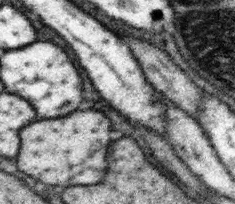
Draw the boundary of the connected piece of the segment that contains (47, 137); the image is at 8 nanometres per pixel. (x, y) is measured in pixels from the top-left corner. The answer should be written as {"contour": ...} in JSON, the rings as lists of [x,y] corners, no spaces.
{"contour":[[[77,110],[67,118],[59,120],[41,120],[27,130],[23,130],[23,154],[19,158],[19,166],[47,182],[47,184],[63,184],[63,186],[85,186],[97,184],[105,178],[109,168],[107,148],[111,144],[111,120],[103,112],[95,110]]]}

